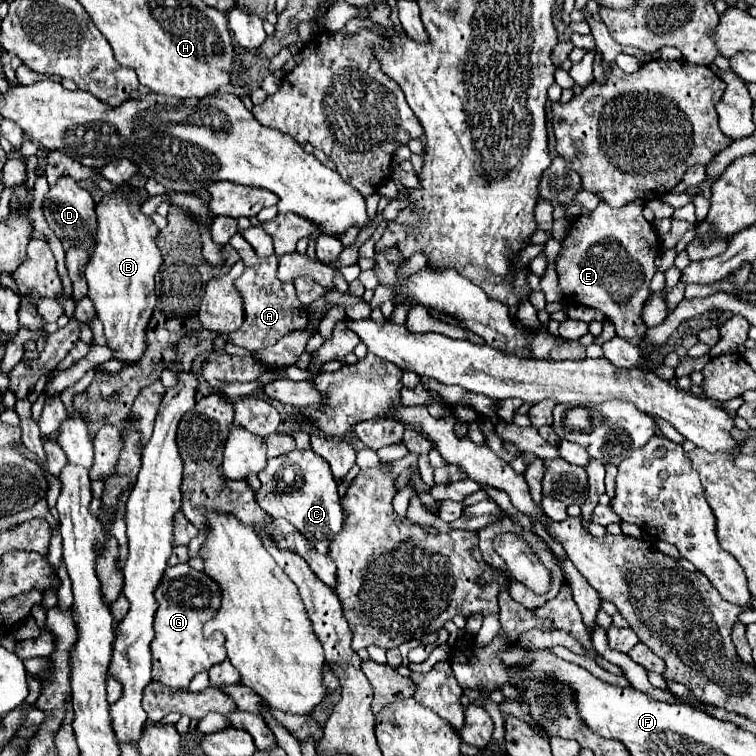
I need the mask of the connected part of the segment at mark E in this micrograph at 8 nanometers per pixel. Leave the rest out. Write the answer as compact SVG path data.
M600 200L588 217L580 216L570 224L568 238L562 240L560 254L556 258L558 282L564 300L570 304L582 304L604 312L604 316L616 326L616 334L630 344L638 346L648 326L642 320L644 302L650 296L650 280L656 270L658 234L643 216L643 206L633 202L621 208L612 208Z

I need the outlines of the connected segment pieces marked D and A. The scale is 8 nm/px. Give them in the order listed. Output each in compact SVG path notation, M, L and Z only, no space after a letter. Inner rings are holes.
M70 176L58 178L54 186L50 186L44 202L42 202L42 212L48 222L48 226L54 230L54 234L68 242L70 246L84 248L84 250L94 250L96 246L96 212L94 212L94 200L92 196L78 186L78 182Z
M234 234L230 240L230 246L240 252L240 258L245 265L243 274L234 281L234 285L242 296L244 302L244 324L238 328L238 332L232 332L228 340L236 346L242 346L250 352L256 352L260 348L274 346L280 338L294 330L304 330L310 322L310 306L302 306L298 302L296 290L292 284L284 284L276 278L276 266L278 266L278 256L258 256L254 248L240 236Z

